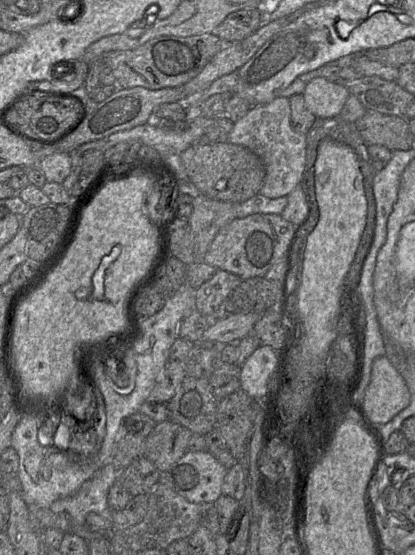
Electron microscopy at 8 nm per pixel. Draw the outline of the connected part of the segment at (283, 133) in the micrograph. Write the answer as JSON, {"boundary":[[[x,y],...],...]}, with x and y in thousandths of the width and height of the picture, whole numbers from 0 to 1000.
{"boundary":[[[670,175],[636,189],[605,191],[598,204],[564,222],[559,236],[549,241],[547,256],[586,263],[614,276],[639,303],[639,321],[627,350],[651,359],[694,353],[723,332],[737,295],[737,243],[711,238],[701,229],[699,180]]]}

